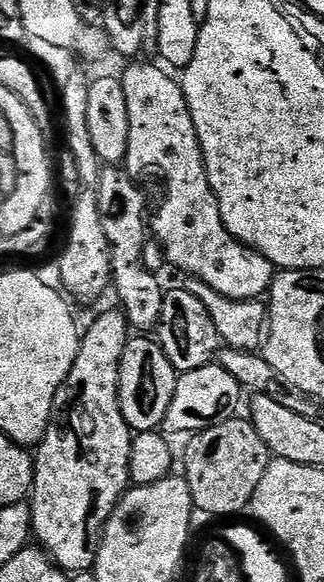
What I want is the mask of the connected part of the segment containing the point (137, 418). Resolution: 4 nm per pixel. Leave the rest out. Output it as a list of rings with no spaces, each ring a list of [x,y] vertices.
[[[148,335],[129,336],[120,360],[120,406],[129,429],[150,433],[163,426],[170,399],[174,399],[177,376],[176,368],[170,359],[166,359],[159,340]]]

